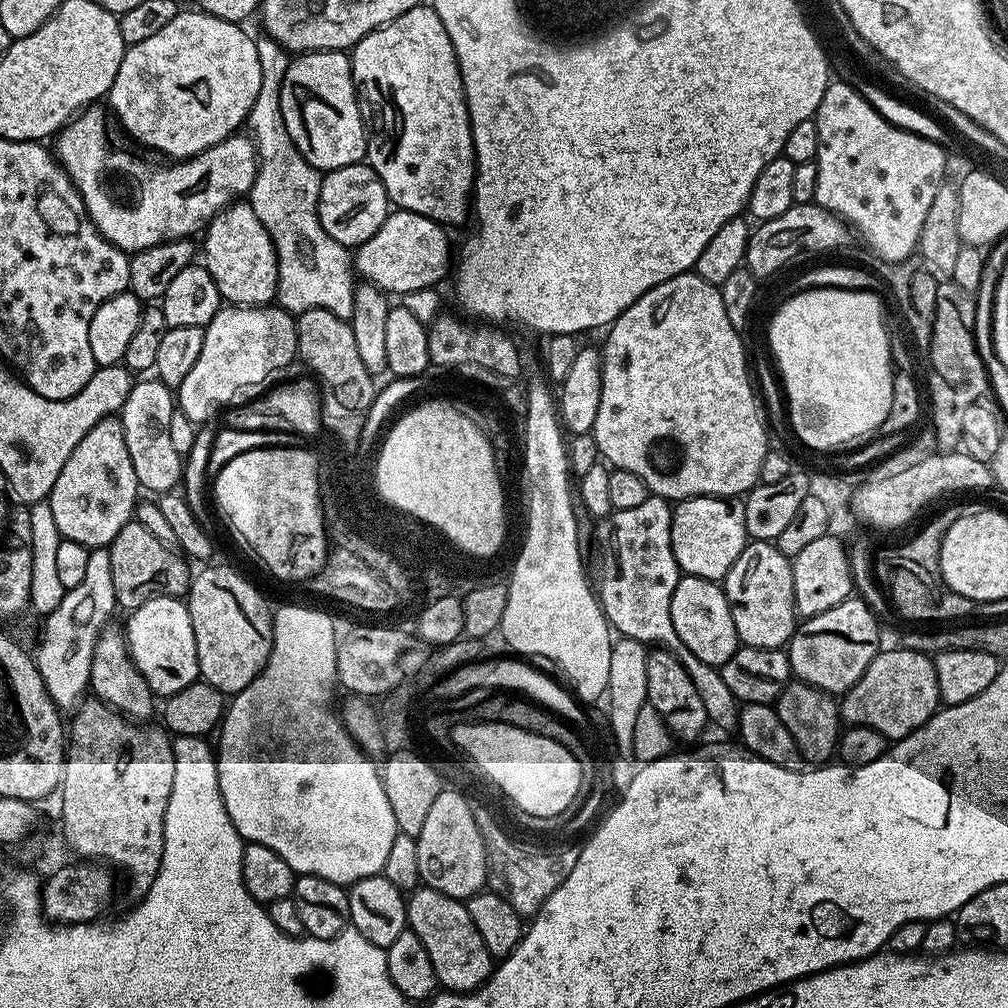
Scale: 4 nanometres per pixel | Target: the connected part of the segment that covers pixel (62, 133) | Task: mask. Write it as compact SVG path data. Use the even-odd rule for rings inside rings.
M89 106L83 109L60 129L54 137L54 155L68 171L68 177L75 182L76 189L80 191L80 197L88 208L88 216L100 235L106 237L111 244L119 246L122 251L131 254L171 240L195 237L195 232L207 229L210 221L223 208L251 193L258 167L256 144L251 135L227 136L220 144L191 156L188 160L169 163L169 168L155 168L120 148L112 148L108 141L108 124L104 121L105 109L101 108Z

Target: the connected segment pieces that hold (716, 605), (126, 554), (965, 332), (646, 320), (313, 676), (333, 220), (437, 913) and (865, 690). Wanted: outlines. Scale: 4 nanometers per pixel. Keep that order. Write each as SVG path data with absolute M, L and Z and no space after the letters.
M681 575L670 602L670 618L686 650L690 650L694 658L702 658L702 662L722 665L741 647L738 630L734 630L734 618L730 618L730 606L724 597L724 589L715 580Z
M129 522L122 526L107 550L110 554L110 574L114 577L114 594L121 609L131 610L163 596L187 597L189 561L180 552L166 550L144 525Z
M946 294L939 295L931 328L931 342L927 350L930 357L931 371L944 382L953 387L953 397L957 401L959 411L965 410L968 405L977 403L989 391L987 372L984 363L977 352L976 340L973 329L965 324L965 315L959 310L958 302Z
M695 271L683 272L680 276L670 278L654 286L642 298L638 298L607 329L608 337L602 343L602 402L598 402L598 418L594 418L591 434L597 442L601 457L612 468L630 470L646 482L649 493L663 496L669 502L689 500L692 496L723 496L740 498L752 491L760 479L763 459L770 451L768 432L764 429L764 420L760 417L761 405L756 405L756 396L752 393L754 380L748 377L748 360L744 357L744 344L740 341L741 333L730 326L726 318L724 293L717 285L706 282Z
M288 604L285 608L275 609L272 617L272 653L266 662L266 666L261 670L260 674L254 678L254 682L250 682L250 686L246 686L243 690L235 693L231 697L230 703L227 705L224 719L218 728L218 737L220 736L220 748L218 744L218 751L215 753L216 757L216 773L218 774L218 790L222 794L222 802L226 806L226 814L230 814L230 822L234 822L234 830L238 830L240 839L250 844L261 844L262 846L270 846L270 850L274 850L274 854L278 854L278 858L282 858L282 862L286 862L286 866L290 866L293 872L301 876L317 876L318 878L326 878L326 882L334 882L335 884L342 884L351 886L359 882L362 878L370 878L371 876L379 876L384 871L386 866L386 857L390 854L390 849L396 837L396 823L394 822L394 814L390 810L390 801L386 799L384 787L380 781L381 771L378 766L370 761L369 753L365 752L359 744L353 740L352 736L344 729L341 717L332 709L332 684L337 683L336 679L336 645L338 643L338 635L336 636L336 628L332 625L332 620L324 612L319 612L316 608L303 608L300 604Z
M366 162L335 168L333 172L323 173L318 194L318 218L322 230L352 250L373 236L386 222L390 211L390 201L378 174Z
M423 886L417 887L407 897L406 903L408 928L414 934L418 934L422 946L426 946L426 954L430 954L430 962L434 962L437 985L449 992L459 993L481 988L492 975L494 957L486 950L482 934L474 930L467 903Z
M903 646L887 648L877 652L870 666L866 666L866 674L862 674L862 678L858 678L858 682L854 682L854 686L850 686L850 690L839 697L838 707L841 721L845 725L873 728L878 730L878 734L882 734L885 740L895 742L903 740L905 736L921 728L931 716L936 715L941 699L936 665L929 653L915 652Z

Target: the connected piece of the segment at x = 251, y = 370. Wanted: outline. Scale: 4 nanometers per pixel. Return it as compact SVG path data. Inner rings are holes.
M279 306L221 307L204 328L202 354L198 354L194 370L186 374L186 382L182 382L178 389L179 411L184 412L193 424L203 425L203 420L210 419L216 411L219 413L225 405L235 401L235 396L243 388L252 388L255 384L262 383L267 376L286 367L292 359L295 361L297 356L296 321L293 313L285 312Z

